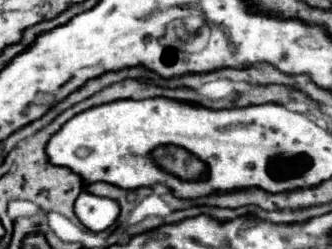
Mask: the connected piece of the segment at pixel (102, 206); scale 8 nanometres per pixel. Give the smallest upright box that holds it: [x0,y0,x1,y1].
[75,194,119,232]

